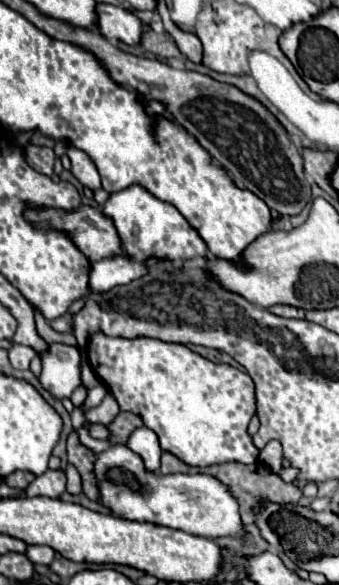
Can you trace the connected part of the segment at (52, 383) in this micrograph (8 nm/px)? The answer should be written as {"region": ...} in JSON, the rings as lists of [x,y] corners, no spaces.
{"region":[[[48,344],[40,354],[40,382],[56,398],[66,398],[80,386],[80,352],[68,344]]]}

